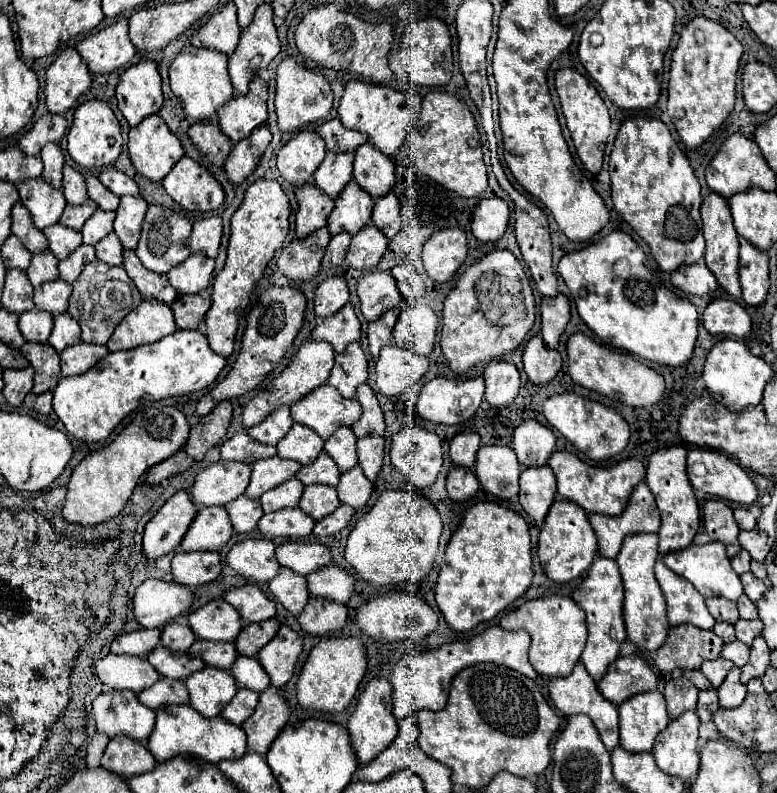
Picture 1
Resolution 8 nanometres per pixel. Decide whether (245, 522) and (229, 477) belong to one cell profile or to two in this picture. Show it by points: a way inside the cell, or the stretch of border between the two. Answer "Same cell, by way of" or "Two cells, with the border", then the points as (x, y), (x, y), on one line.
Two cells, with the border (225, 506), (228, 503), (230, 503), (230, 501), (234, 501), (234, 499), (237, 499), (238, 497), (240, 497), (240, 495), (244, 494)

